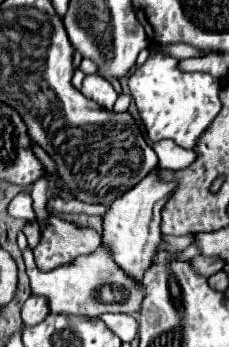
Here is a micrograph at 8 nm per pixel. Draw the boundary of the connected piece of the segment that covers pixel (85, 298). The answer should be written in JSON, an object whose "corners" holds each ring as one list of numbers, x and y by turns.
{"corners":[[100,245,94,253,86,257,76,257,76,261,60,265,48,273,42,273,34,267,32,249,26,247,22,251,26,273,30,277,32,293,44,295,50,301,52,313,64,315,84,315,84,317,100,317,102,313,126,313,136,315,142,303,142,285,128,277,110,257,110,247]]}

